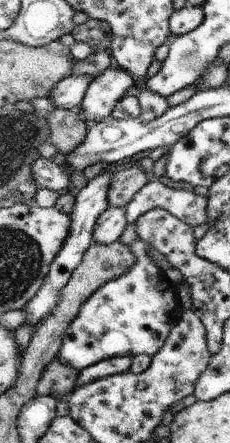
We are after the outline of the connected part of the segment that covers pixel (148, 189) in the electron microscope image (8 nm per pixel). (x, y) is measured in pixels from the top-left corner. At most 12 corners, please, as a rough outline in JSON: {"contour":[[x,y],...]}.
{"contour":[[148,182],[126,206],[128,224],[162,208],[189,226],[207,220],[208,195]]}

